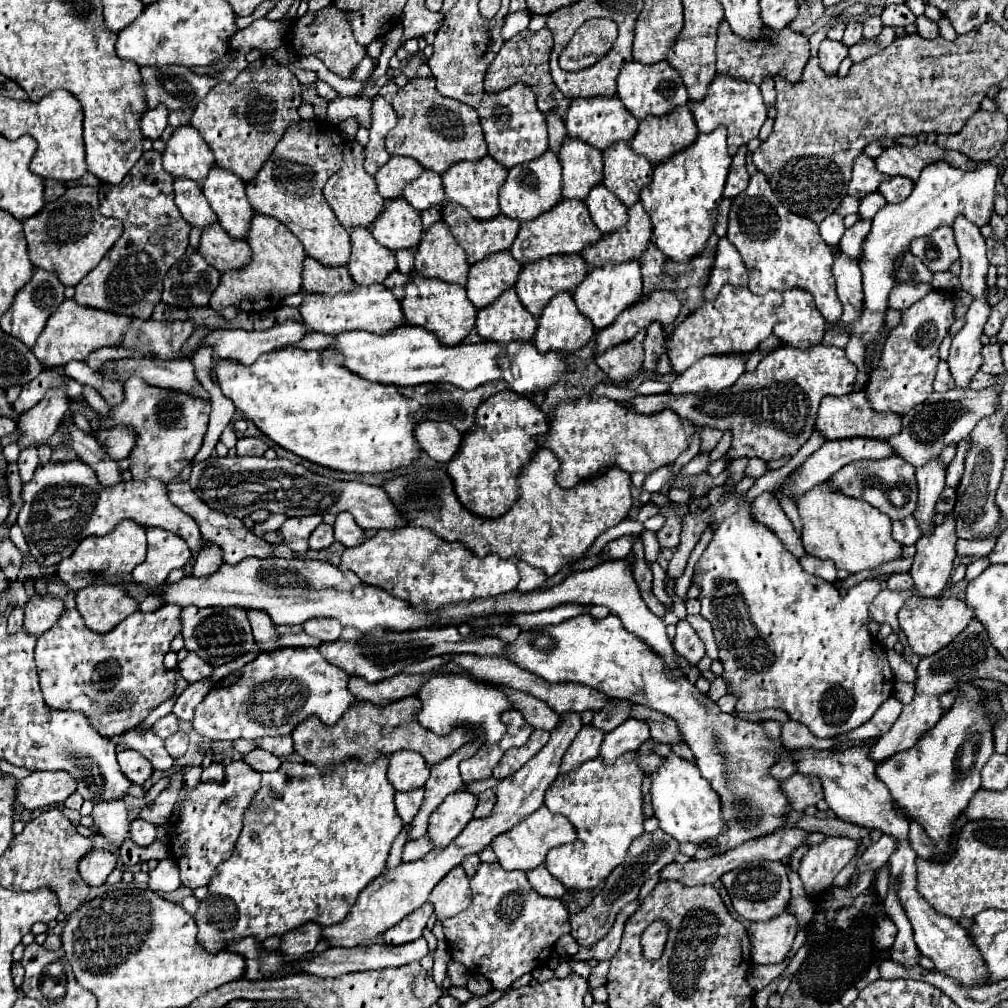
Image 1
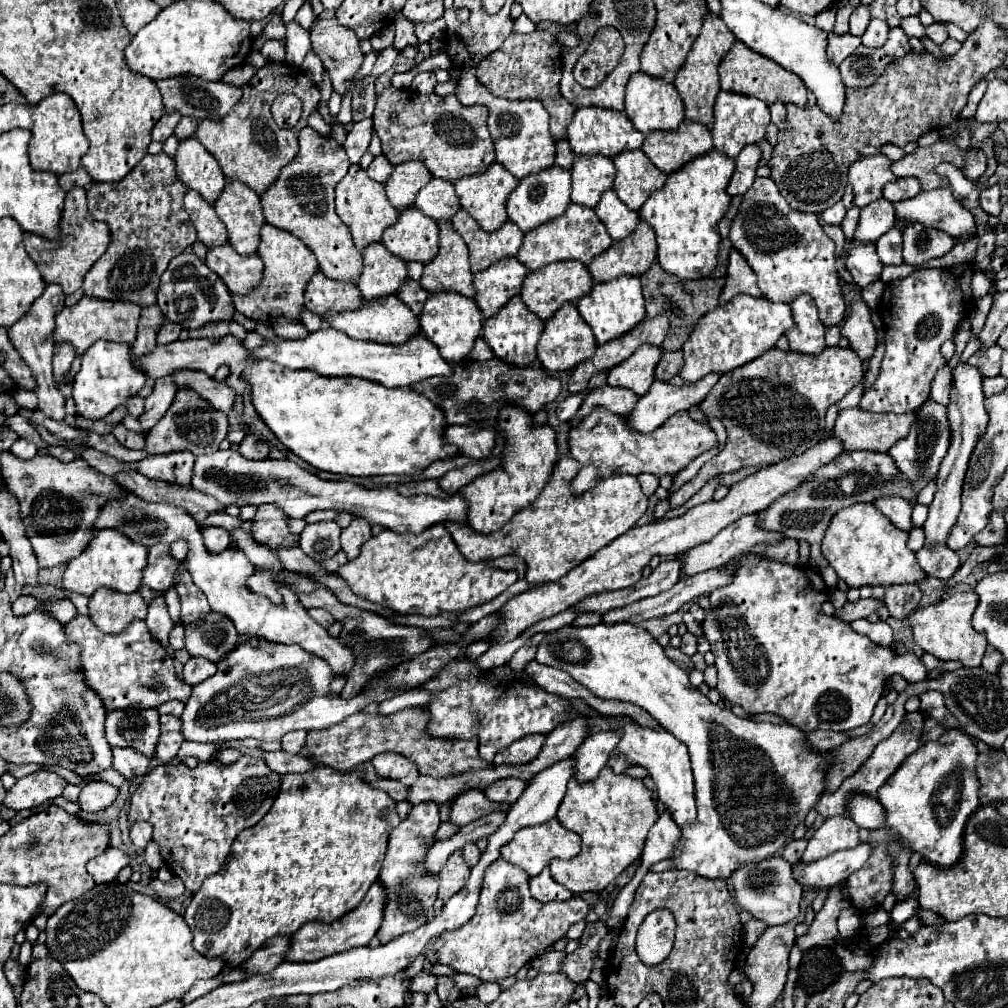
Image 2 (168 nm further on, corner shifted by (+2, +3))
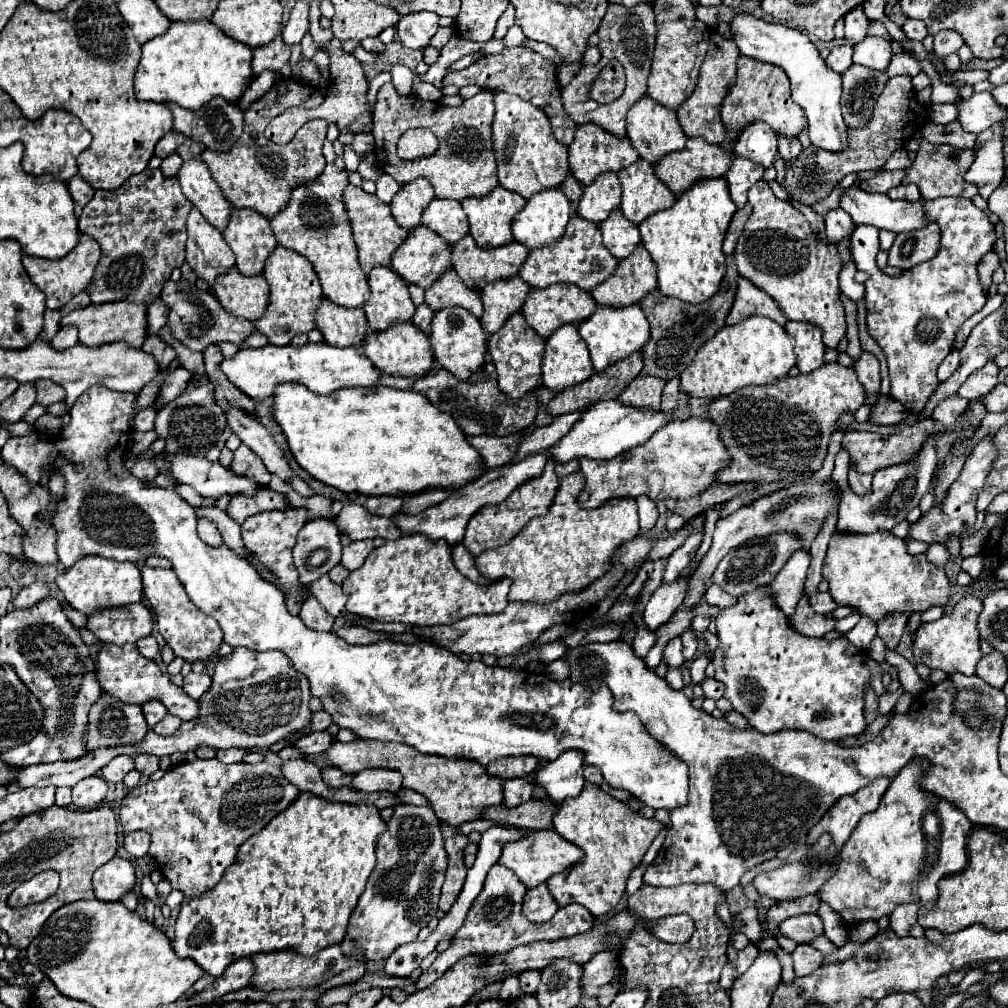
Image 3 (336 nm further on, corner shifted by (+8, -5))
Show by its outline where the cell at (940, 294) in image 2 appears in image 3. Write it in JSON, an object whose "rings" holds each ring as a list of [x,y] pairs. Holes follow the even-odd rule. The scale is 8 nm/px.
{"rings":[[[944,197],[926,201],[928,213],[942,227],[942,247],[932,261],[916,265],[893,277],[882,273],[876,265],[878,233],[880,229],[856,225],[852,233],[852,259],[856,263],[856,281],[866,285],[866,323],[870,337],[882,347],[890,371],[890,397],[900,401],[910,413],[924,409],[928,397],[936,389],[936,369],[942,359],[952,351],[958,327],[980,311],[986,303],[982,293],[976,265],[984,253],[994,247],[994,225],[976,209],[970,199]],[[948,259],[948,261],[944,261]],[[866,271],[866,273],[862,273]]]}

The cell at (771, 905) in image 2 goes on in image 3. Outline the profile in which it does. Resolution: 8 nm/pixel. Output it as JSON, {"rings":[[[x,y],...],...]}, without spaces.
{"rings":[[[816,913],[795,915],[780,923],[780,933],[796,943],[810,943],[822,933],[822,919]]]}

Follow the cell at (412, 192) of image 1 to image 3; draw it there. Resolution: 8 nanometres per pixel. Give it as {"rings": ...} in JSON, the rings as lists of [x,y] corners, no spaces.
{"rings":[[[434,197],[422,211],[422,223],[450,245],[468,233],[468,219],[460,207],[460,201],[452,199]]]}

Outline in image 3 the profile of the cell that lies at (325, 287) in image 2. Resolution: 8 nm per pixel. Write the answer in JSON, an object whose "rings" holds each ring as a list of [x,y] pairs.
{"rings":[[[324,297],[316,309],[314,321],[318,331],[324,335],[324,341],[336,347],[360,345],[360,339],[364,339],[368,331],[366,315],[362,309],[336,305],[328,297]]]}

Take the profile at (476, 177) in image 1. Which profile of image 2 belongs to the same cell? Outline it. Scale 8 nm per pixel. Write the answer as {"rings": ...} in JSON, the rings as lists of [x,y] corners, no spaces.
{"rings":[[[500,163],[490,165],[488,171],[484,171],[482,175],[462,177],[454,183],[462,209],[466,209],[482,225],[484,231],[496,231],[504,221],[508,221],[506,199],[510,197],[510,191],[514,191],[516,185],[518,185],[518,179],[514,179],[514,175],[510,175],[510,171],[506,171]]]}

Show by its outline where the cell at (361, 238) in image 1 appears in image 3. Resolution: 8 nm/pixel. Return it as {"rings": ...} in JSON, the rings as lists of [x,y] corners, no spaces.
{"rings":[[[374,267],[368,275],[370,285],[370,299],[364,303],[364,313],[368,317],[368,325],[374,331],[388,327],[388,323],[396,321],[410,321],[412,311],[416,309],[410,293],[408,283],[400,279],[390,267]]]}

